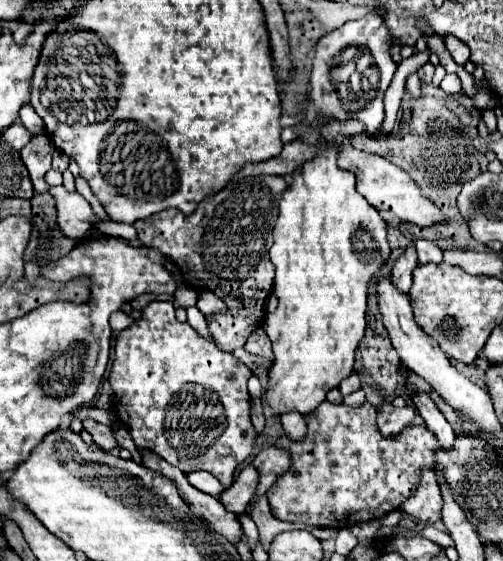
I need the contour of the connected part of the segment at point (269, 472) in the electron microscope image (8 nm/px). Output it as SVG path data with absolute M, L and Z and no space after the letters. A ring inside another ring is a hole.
M270 446L270 448L264 448L254 458L252 464L254 464L254 468L260 474L256 496L262 496L276 482L276 478L286 472L286 468L290 464L290 454L288 454L288 450L280 450L276 446Z

